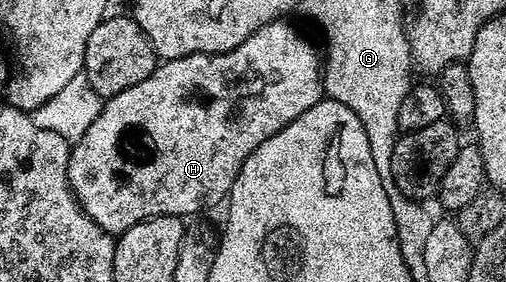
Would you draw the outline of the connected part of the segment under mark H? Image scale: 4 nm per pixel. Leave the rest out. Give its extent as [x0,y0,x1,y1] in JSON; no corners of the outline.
[68,19,325,235]

